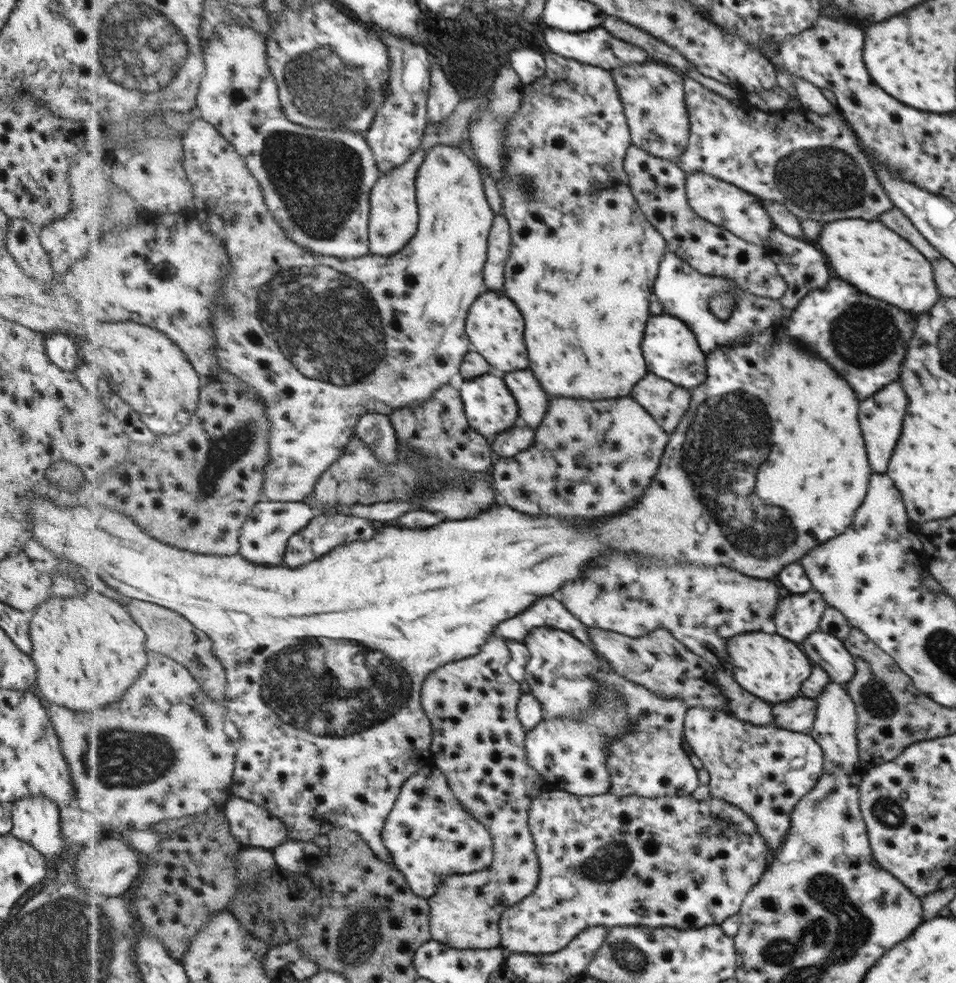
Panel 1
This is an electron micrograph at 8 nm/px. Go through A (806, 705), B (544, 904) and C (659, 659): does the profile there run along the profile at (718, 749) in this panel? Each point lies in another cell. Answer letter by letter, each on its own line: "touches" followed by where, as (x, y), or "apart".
A: touches (789, 729)
B: touches (752, 821)
C: touches (709, 708)

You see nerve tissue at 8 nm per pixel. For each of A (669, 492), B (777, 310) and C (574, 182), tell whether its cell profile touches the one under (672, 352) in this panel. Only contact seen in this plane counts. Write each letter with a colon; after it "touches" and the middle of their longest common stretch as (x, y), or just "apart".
A: touches (707, 374)
B: touches (691, 328)
C: touches (643, 346)

